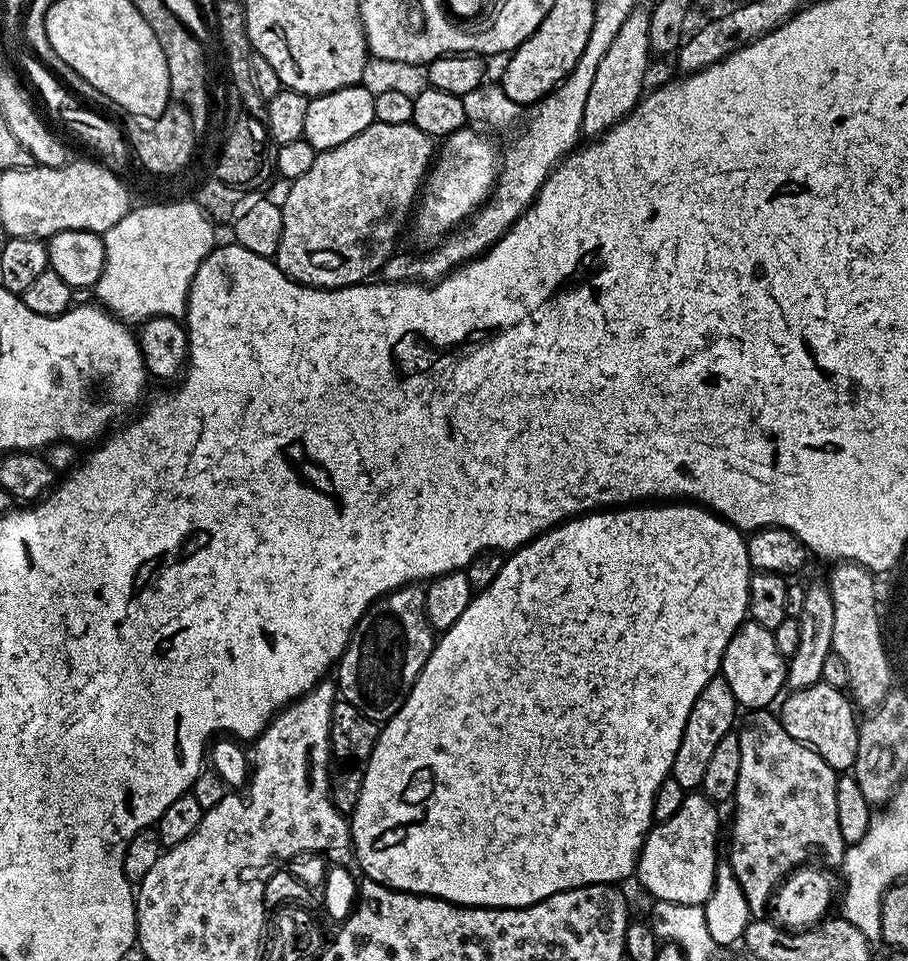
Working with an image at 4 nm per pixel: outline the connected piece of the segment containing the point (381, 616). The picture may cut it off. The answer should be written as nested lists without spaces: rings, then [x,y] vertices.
[[[405,586],[394,592],[384,593],[364,612],[360,623],[352,631],[348,648],[338,661],[339,695],[346,702],[350,702],[350,706],[366,714],[366,718],[370,718],[375,724],[383,725],[390,718],[394,718],[398,710],[402,710],[402,702],[406,702],[422,666],[426,666],[426,658],[430,658],[434,632],[426,618],[425,606],[424,588],[420,586]]]

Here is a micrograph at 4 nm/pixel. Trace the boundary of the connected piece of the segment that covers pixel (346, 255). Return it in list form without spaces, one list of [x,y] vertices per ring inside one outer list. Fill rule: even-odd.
[[[373,122],[362,130],[362,134],[354,134],[342,146],[334,146],[317,151],[314,158],[314,166],[302,174],[302,178],[291,181],[287,185],[288,193],[285,194],[284,200],[280,204],[280,213],[282,214],[282,238],[278,242],[278,250],[275,254],[276,265],[299,284],[306,284],[313,288],[345,288],[347,284],[363,284],[369,279],[371,272],[379,273],[384,264],[397,251],[396,239],[400,236],[400,231],[404,228],[404,223],[409,223],[410,217],[414,212],[414,205],[418,200],[418,193],[426,179],[426,173],[434,160],[434,140],[433,137],[427,136],[422,130],[418,130],[410,124],[387,124],[386,122]]]

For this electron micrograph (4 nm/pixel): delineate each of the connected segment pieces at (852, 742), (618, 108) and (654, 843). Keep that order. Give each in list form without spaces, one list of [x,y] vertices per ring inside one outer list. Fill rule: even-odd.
[[[819,683],[789,691],[783,700],[779,705],[778,719],[786,734],[807,748],[813,748],[837,774],[851,770],[858,758],[860,733],[858,712],[851,699],[841,689]]]
[[[638,4],[630,12],[630,17],[622,22],[622,29],[610,44],[606,55],[599,62],[589,97],[586,98],[583,128],[581,133],[588,138],[603,135],[636,108],[643,97],[648,74],[648,62],[652,58],[649,46],[649,28],[651,11]]]
[[[692,790],[685,795],[682,806],[678,806],[678,814],[673,814],[670,818],[653,823],[652,827],[648,830],[648,837],[644,840],[644,845],[640,851],[640,856],[636,859],[636,871],[634,873],[635,879],[640,879],[640,884],[646,891],[652,895],[653,901],[665,900],[671,904],[698,904],[703,905],[710,898],[710,894],[716,885],[716,865],[718,857],[716,857],[716,847],[720,844],[720,812],[721,810],[712,799],[700,790]]]

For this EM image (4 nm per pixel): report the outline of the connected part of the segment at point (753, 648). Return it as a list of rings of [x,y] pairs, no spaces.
[[[750,618],[745,619],[722,654],[719,675],[726,678],[726,686],[730,686],[730,694],[734,694],[741,709],[764,710],[772,706],[768,704],[775,705],[786,688],[788,665],[778,650],[778,642],[774,642],[774,632],[766,630],[766,626],[758,626],[758,622]]]

